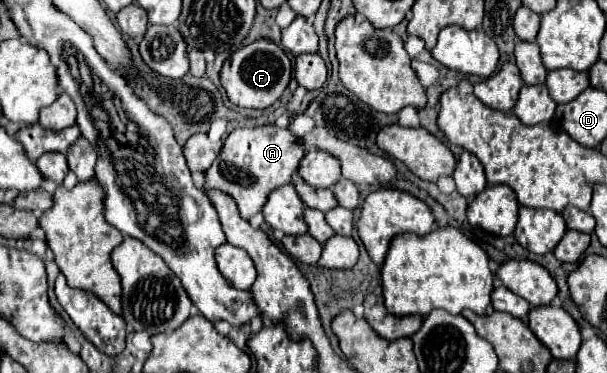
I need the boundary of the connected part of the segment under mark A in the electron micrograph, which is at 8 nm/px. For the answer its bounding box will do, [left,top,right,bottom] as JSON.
[204,125,306,219]

